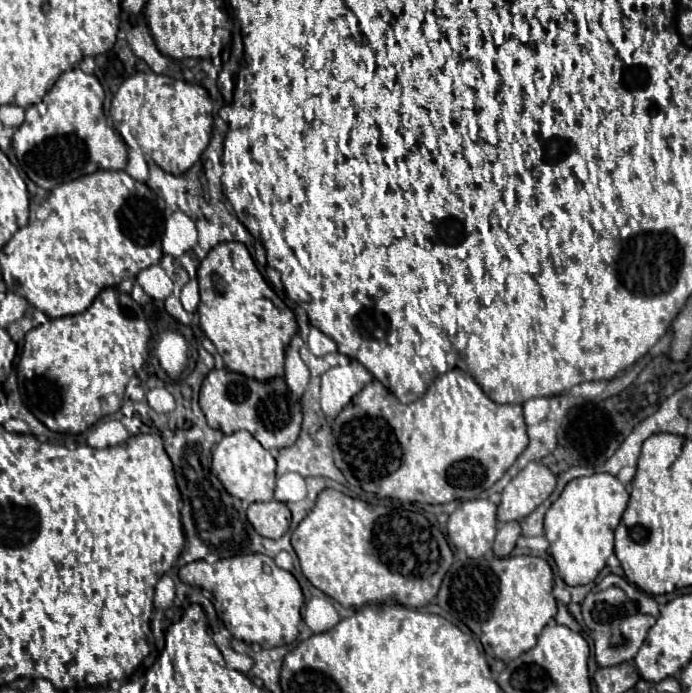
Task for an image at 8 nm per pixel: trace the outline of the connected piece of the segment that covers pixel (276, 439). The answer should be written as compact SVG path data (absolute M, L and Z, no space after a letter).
M212 370L202 382L200 408L210 428L222 430L224 434L232 434L236 430L248 430L266 450L274 450L274 448L292 446L300 432L300 424L302 424L300 402L292 394L292 406L290 406L288 394L290 392L282 378L270 380L266 386L258 380L246 378L236 372Z

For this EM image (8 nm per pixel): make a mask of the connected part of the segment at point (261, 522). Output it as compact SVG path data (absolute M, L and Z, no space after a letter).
M254 502L248 508L248 522L254 526L258 534L264 538L278 540L290 526L292 514L284 502Z

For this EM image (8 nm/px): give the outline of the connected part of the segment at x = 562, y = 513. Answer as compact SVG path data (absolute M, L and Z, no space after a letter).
M592 474L574 478L566 484L564 492L558 496L558 500L548 508L544 516L544 536L550 542L550 554L558 566L560 578L568 586L580 586L590 584L598 572L606 566L606 558L614 552L614 528L618 526L624 510L628 504L628 492L622 482L618 482L612 474Z

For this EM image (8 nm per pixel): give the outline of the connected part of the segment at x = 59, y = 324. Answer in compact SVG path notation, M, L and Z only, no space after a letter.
M118 288L102 290L92 306L74 316L50 318L46 324L32 328L24 338L23 351L19 364L34 364L34 378L24 380L19 388L22 400L28 404L28 410L56 432L80 434L88 426L96 424L100 418L120 410L124 388L136 370L144 364L144 354L148 354L148 344L152 337L142 308L130 298L130 294Z

